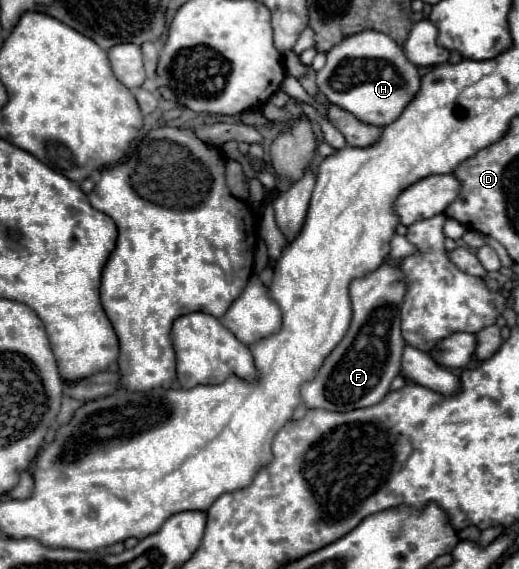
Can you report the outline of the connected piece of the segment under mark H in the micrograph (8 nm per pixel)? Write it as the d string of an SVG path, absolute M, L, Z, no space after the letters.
M366 29L366 31L346 37L342 43L334 45L326 53L326 59L328 59L326 65L316 73L318 91L328 99L328 103L342 107L344 111L352 113L358 121L362 121L366 125L386 127L386 125L394 123L402 115L402 111L410 105L410 101L416 97L416 93L420 91L420 85L422 85L418 67L414 67L402 55L402 49L386 33L374 31L374 29Z

